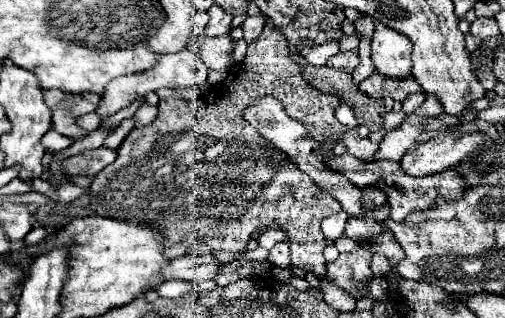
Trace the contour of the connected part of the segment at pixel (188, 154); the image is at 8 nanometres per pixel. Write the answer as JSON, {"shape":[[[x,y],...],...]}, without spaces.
{"shape":[[[264,25],[262,35],[252,45],[248,45],[248,53],[244,61],[232,65],[226,81],[210,87],[208,93],[200,97],[200,101],[196,99],[164,101],[162,99],[158,103],[158,117],[154,119],[154,123],[148,127],[132,129],[128,133],[128,137],[122,141],[118,149],[118,159],[108,167],[104,167],[90,185],[88,197],[90,197],[90,207],[94,215],[156,227],[160,229],[168,245],[182,243],[182,241],[206,243],[210,249],[222,249],[228,253],[244,253],[256,227],[278,223],[280,227],[284,227],[286,235],[290,237],[292,265],[306,269],[318,277],[324,277],[326,261],[324,261],[322,249],[326,247],[326,239],[320,231],[320,223],[322,219],[338,213],[336,199],[330,193],[324,193],[306,173],[302,173],[288,159],[282,159],[278,149],[270,141],[264,141],[264,137],[260,137],[260,133],[256,133],[256,129],[244,121],[242,111],[246,109],[246,105],[250,105],[250,101],[256,101],[258,97],[264,97],[264,95],[272,95],[278,101],[282,101],[286,113],[308,127],[312,137],[320,143],[322,153],[328,157],[332,169],[346,175],[360,189],[368,185],[382,189],[390,201],[390,219],[394,221],[402,221],[412,211],[428,209],[428,205],[432,205],[436,197],[456,199],[466,189],[464,179],[456,177],[454,169],[446,169],[442,173],[434,173],[428,177],[408,177],[400,169],[400,163],[394,163],[394,161],[362,163],[352,155],[334,157],[332,155],[334,145],[328,145],[328,141],[324,141],[324,133],[340,133],[340,129],[346,129],[334,117],[334,109],[340,105],[340,99],[328,97],[326,93],[312,89],[312,85],[304,81],[300,67],[290,59],[282,33],[274,25]]]}

